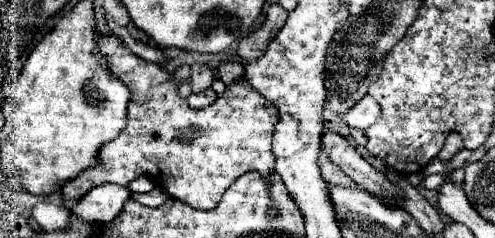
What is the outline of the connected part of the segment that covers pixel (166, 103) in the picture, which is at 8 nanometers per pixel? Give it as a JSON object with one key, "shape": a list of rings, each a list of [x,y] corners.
{"shape":[[[111,34],[111,36],[101,38],[99,50],[107,56],[111,72],[115,76],[119,76],[119,80],[131,92],[127,126],[113,142],[107,142],[101,146],[99,162],[95,166],[87,168],[87,172],[81,172],[77,178],[69,180],[61,188],[67,208],[71,208],[75,204],[75,200],[85,196],[93,186],[99,186],[105,182],[115,182],[115,184],[127,186],[131,180],[135,180],[143,172],[143,174],[149,174],[155,180],[155,184],[157,184],[157,176],[159,176],[161,188],[167,190],[167,194],[171,194],[173,198],[177,198],[185,204],[191,204],[193,208],[199,208],[199,210],[211,210],[219,204],[223,192],[243,172],[257,170],[261,174],[269,174],[275,168],[275,160],[271,154],[271,134],[279,120],[277,108],[273,104],[269,104],[263,96],[259,96],[249,86],[247,80],[239,80],[239,82],[227,86],[223,96],[219,96],[215,100],[215,104],[211,104],[203,110],[193,110],[187,106],[187,102],[183,98],[177,96],[177,84],[173,82],[169,72],[165,72],[159,64],[141,60],[139,56],[129,52],[129,48],[117,36]]]}

